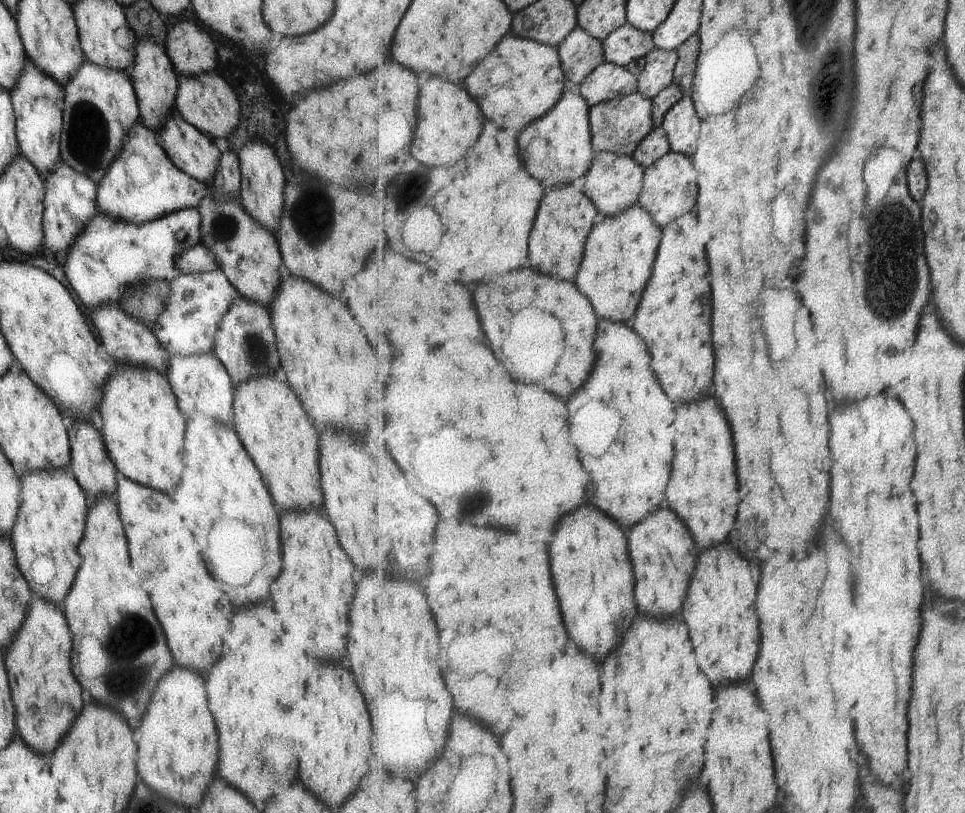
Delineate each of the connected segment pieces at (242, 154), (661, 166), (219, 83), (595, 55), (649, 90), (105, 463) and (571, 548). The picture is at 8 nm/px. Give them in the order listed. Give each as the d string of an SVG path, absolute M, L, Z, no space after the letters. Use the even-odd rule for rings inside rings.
M247 142L238 150L240 168L239 202L242 209L263 228L276 232L283 206L285 180L273 150L261 142Z
M670 151L668 155L660 158L652 167L645 169L644 190L641 191L638 203L653 217L653 220L661 227L675 222L683 214L691 212L697 204L697 168L693 166L693 160L689 156Z
M215 69L191 76L177 75L177 78L174 96L175 113L199 132L209 136L213 142L224 145L225 139L236 129L239 120L239 104L231 86Z
M579 26L558 46L558 51L564 75L577 86L605 62L603 42Z
M653 49L653 52L646 56L646 64L638 76L638 92L653 100L662 90L671 86L674 83L674 72L679 58L678 51Z
M69 422L67 429L68 443L70 446L70 463L67 466L69 473L84 490L86 498L97 498L101 495L113 496L116 490L115 471L113 461L107 454L101 433L91 424L85 422Z
M583 506L559 524L551 546L551 560L561 610L565 612L565 626L571 638L587 656L603 660L623 642L623 636L637 616L633 592L635 572L625 532L607 514Z

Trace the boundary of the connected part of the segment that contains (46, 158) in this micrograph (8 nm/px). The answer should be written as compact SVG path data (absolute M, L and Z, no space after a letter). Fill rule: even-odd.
M26 58L17 82L8 93L16 118L15 134L19 154L27 159L43 178L60 160L59 139L64 92L61 86Z

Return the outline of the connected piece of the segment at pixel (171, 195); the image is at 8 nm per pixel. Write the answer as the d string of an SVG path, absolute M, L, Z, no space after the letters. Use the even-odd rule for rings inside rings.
M137 122L129 129L120 151L96 184L96 210L114 219L140 225L176 210L197 208L205 193L206 186L202 182L173 166L161 148L156 132ZM129 156L135 156L135 190L125 174L125 162Z

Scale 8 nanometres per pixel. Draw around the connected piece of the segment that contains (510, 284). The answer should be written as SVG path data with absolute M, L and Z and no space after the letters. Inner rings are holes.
M529 268L513 270L513 272L505 274L505 278L497 276L489 284L481 284L475 292L475 304L477 304L479 316L481 316L481 324L485 328L485 334L489 338L489 342L491 342L491 348L493 348L493 352L499 360L503 356L501 354L501 342L511 332L513 316L517 312L521 312L523 308L531 306L533 300L535 300L537 308L541 308L543 312L551 312L553 316L557 316L563 322L565 342L567 342L565 354L559 358L555 372L547 380L531 382L531 380L523 378L515 368L513 370L516 375L511 377L521 382L521 384L543 385L547 392L557 392L557 396L569 398L575 390L579 390L589 380L589 376L595 368L595 360L597 360L595 334L597 334L599 318L597 318L589 298L585 294L581 294L573 282L563 282L563 280L557 280L557 278L551 278L551 276L543 276L543 274L537 274Z

